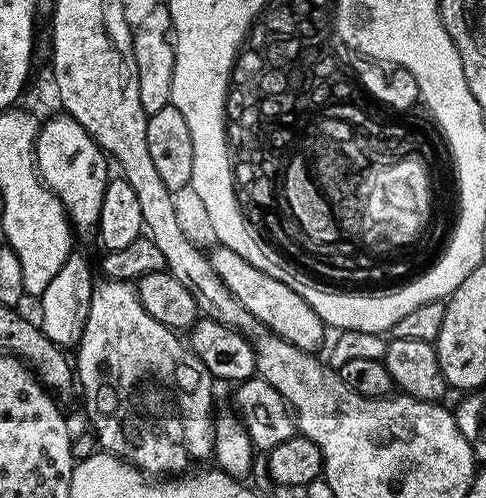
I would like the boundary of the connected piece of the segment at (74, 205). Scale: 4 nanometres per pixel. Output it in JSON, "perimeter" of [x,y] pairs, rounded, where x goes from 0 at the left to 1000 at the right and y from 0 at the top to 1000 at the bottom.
{"perimeter":[[[117,225],[111,237],[91,239],[76,263],[76,345],[95,378],[130,410],[134,430],[156,468],[191,470],[212,418],[212,386],[228,363],[220,311],[208,291],[152,237]]]}

